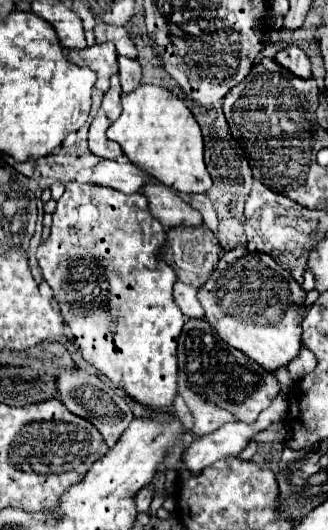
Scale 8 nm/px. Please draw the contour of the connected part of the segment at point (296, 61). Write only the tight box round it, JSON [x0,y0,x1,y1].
[276,45,310,77]

